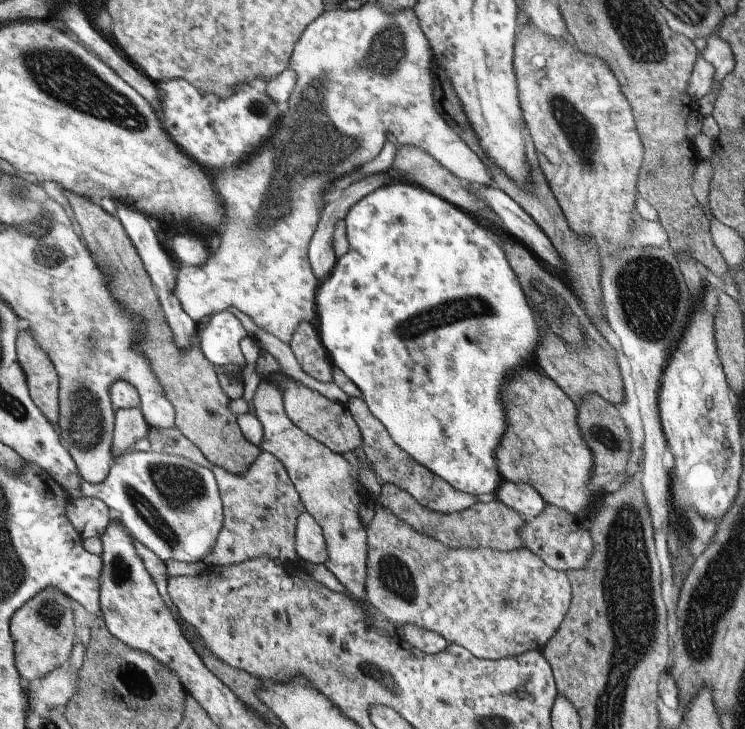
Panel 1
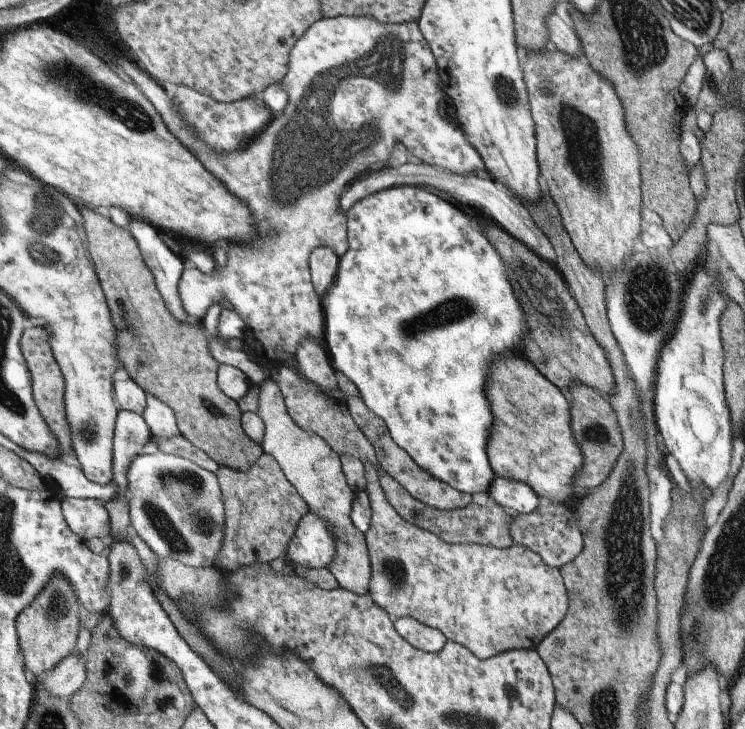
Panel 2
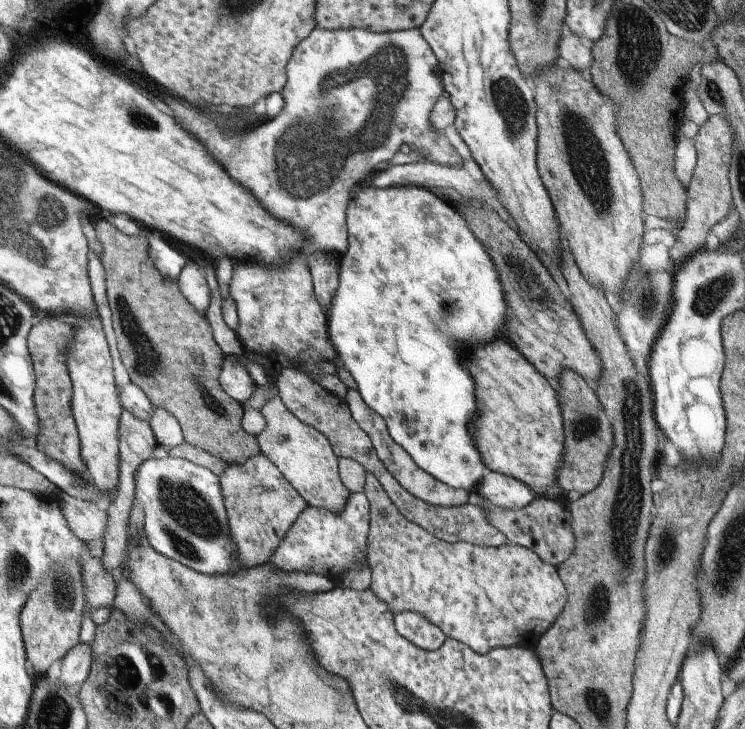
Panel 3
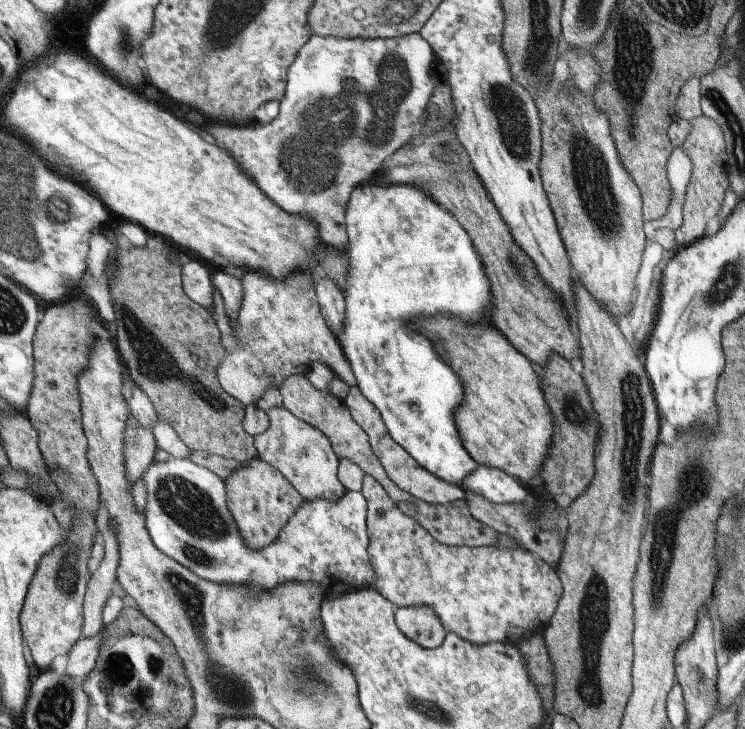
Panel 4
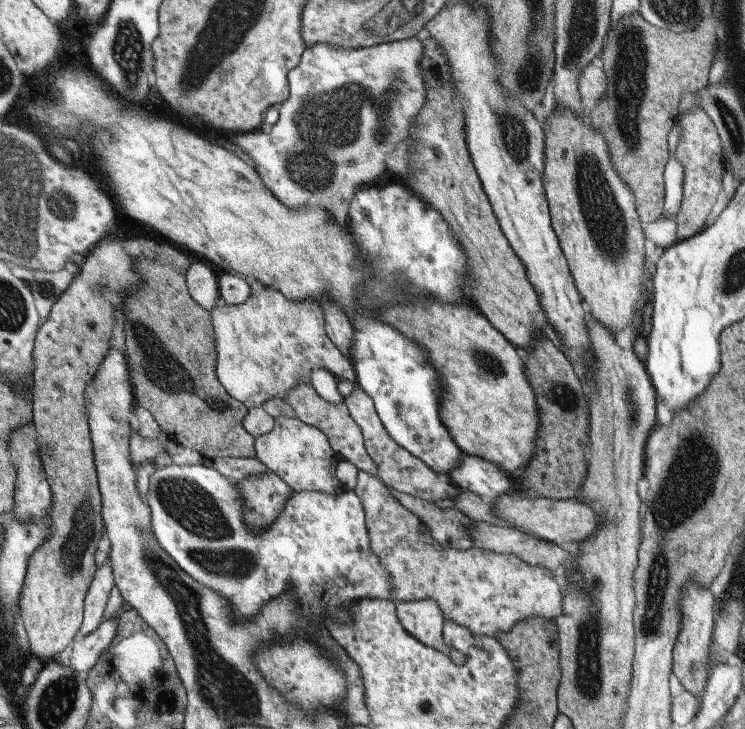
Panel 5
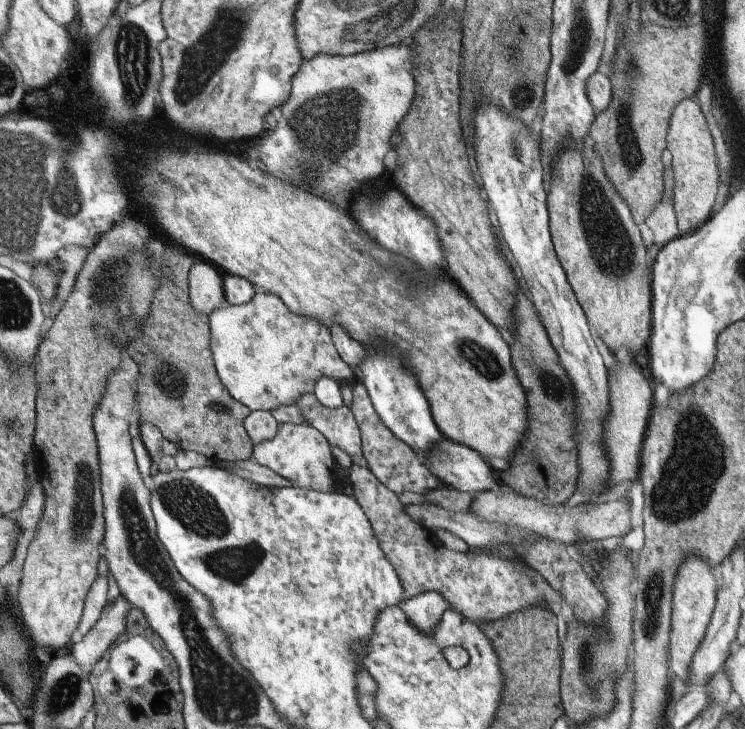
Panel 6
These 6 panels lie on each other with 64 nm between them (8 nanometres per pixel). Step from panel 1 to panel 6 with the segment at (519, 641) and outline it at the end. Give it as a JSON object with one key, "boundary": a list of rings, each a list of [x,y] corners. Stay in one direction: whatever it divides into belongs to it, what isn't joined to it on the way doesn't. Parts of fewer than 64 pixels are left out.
{"boundary":[[[351,464],[348,468],[348,483],[371,524],[381,552],[395,568],[395,574],[403,588],[403,599],[423,592],[437,592],[447,602],[448,608],[459,612],[476,627],[507,618],[509,614],[529,606],[547,608],[551,614],[559,614],[562,598],[557,590],[547,584],[539,571],[528,567],[526,563],[517,564],[511,560],[493,558],[483,552],[469,554],[445,548],[434,532],[421,528],[405,514],[396,494],[379,484],[375,475],[365,466]]]}

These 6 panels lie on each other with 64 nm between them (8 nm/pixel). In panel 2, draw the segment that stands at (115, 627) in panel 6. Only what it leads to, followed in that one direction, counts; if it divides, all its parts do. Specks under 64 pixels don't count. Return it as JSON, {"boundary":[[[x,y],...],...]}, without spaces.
{"boundary":[[[75,652],[67,655],[53,667],[53,672],[47,678],[39,684],[36,682],[34,688],[57,698],[70,698],[83,684],[85,659],[85,656],[77,656]]]}

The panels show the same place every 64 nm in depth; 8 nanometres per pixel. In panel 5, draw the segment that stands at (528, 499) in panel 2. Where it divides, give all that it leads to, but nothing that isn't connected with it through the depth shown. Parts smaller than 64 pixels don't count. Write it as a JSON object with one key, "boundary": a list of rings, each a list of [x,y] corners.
{"boundary":[[[462,451],[461,464],[451,470],[447,478],[459,491],[467,490],[489,501],[497,500],[499,496],[514,490],[513,483],[503,470],[483,458],[467,456]]]}

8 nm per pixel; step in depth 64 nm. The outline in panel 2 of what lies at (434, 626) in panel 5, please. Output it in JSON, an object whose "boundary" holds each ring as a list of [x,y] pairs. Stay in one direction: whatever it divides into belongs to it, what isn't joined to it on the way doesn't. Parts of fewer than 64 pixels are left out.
{"boundary":[[[403,616],[393,620],[395,632],[406,640],[413,648],[423,652],[437,652],[443,648],[446,642],[445,636],[440,630],[429,628],[409,616]]]}

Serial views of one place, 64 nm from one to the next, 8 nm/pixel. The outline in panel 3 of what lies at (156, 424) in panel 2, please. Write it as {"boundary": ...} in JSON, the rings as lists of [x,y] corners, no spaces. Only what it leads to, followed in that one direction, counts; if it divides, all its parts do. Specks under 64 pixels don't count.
{"boundary":[[[153,406],[146,423],[152,430],[156,444],[162,446],[165,451],[173,450],[184,443],[177,420],[166,410]]]}

